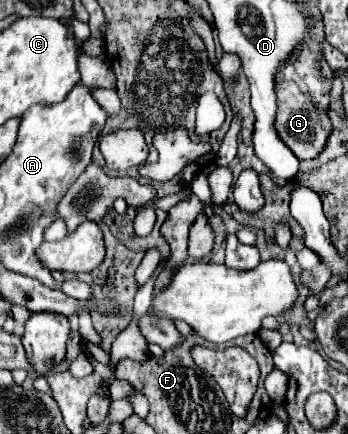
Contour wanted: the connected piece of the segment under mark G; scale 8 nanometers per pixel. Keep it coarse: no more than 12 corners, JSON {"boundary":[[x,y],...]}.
{"boundary":[[276,84],[278,136],[298,160],[322,152],[330,118],[296,84]]}

